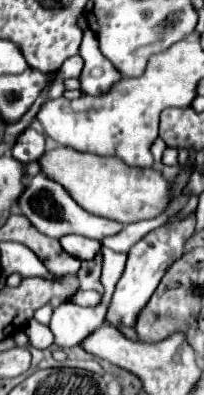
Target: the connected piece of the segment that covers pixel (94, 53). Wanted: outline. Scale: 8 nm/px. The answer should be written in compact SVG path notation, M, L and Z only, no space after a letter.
M89 29L83 31L79 55L85 61L85 67L83 67L81 77L79 77L81 91L85 95L101 97L101 95L109 93L115 83L121 81L119 71L113 67L111 61L105 59L105 55L101 55L99 41L95 39L95 33L91 33Z

